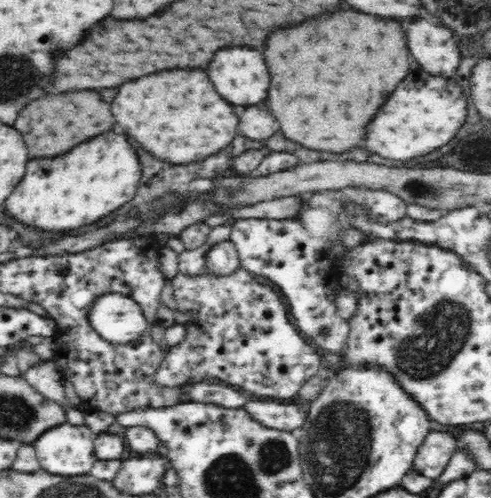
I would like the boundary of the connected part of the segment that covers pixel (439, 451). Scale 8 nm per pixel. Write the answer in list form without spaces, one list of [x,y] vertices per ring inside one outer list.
[[[438,430],[429,432],[424,444],[418,447],[414,458],[414,470],[422,476],[435,479],[444,470],[448,459],[456,452],[453,436]]]

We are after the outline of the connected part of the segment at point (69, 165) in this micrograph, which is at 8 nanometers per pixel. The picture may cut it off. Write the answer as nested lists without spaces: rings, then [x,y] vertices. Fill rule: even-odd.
[[[112,132],[98,136],[70,154],[54,160],[30,160],[26,176],[6,198],[4,210],[9,218],[38,232],[68,232],[96,224],[136,194],[140,166],[130,144]]]

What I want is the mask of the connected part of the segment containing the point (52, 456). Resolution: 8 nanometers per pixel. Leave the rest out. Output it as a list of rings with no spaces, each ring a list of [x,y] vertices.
[[[68,422],[51,427],[33,440],[33,447],[41,469],[54,476],[80,476],[88,474],[97,456],[94,450],[96,435],[84,424],[76,425]]]

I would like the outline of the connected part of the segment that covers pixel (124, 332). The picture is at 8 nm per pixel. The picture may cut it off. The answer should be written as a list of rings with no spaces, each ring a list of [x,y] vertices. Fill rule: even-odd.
[[[106,293],[98,298],[90,318],[100,334],[114,342],[129,341],[149,327],[140,303],[122,293]]]

